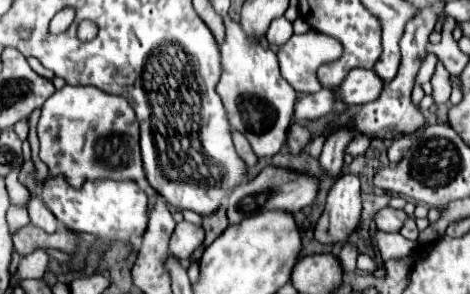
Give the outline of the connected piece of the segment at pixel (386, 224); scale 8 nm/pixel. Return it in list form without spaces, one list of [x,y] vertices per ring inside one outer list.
[[[384,207],[374,215],[374,223],[380,231],[388,231],[388,233],[398,233],[404,223],[406,223],[408,215],[404,211],[392,209],[392,207]]]

